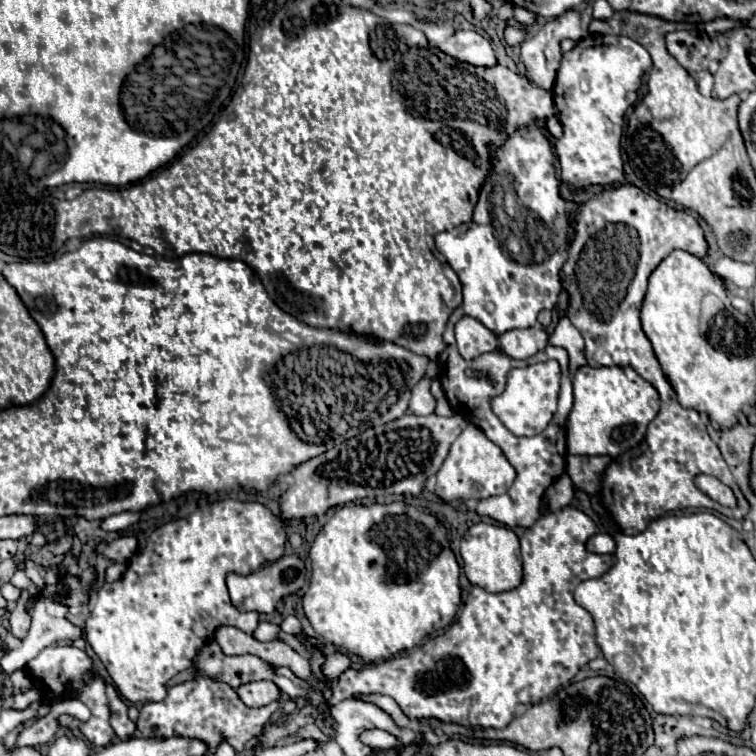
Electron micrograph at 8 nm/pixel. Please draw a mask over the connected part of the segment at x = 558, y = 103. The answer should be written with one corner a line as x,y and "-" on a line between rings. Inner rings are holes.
589,35
581,39
573,51
563,55
553,87
553,101
563,125
563,137
557,139
555,151
561,163
561,177
571,185
571,189
581,191
589,185
609,187
623,183
623,161
619,143
625,127
625,113
637,101
637,89
647,69
651,69
651,57
647,49
643,49
637,41
621,35

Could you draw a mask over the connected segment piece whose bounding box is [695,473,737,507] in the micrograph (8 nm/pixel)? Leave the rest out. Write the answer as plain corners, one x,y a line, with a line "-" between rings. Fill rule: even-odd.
701,473
699,477
695,477
695,485
697,485
699,491
703,491
713,501
717,501
717,503
721,503
725,507
735,507
737,505
737,499
735,499
733,491
727,485
723,485
719,479
711,477
711,475

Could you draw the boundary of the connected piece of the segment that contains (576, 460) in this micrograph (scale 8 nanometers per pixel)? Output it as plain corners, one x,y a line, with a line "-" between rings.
569,455
565,473
571,477
571,481
577,489
581,489
589,495
595,495
601,489
601,477
609,463
611,463
609,457

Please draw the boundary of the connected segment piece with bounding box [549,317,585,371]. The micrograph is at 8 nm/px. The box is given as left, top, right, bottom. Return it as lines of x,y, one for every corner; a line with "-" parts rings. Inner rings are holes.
563,317
557,327
553,329
553,333
549,335
549,345
555,347
563,347
569,351
569,359
571,359
571,371
575,371
577,367
585,365
585,355
583,355
583,337
581,333
571,325
571,321
567,317

